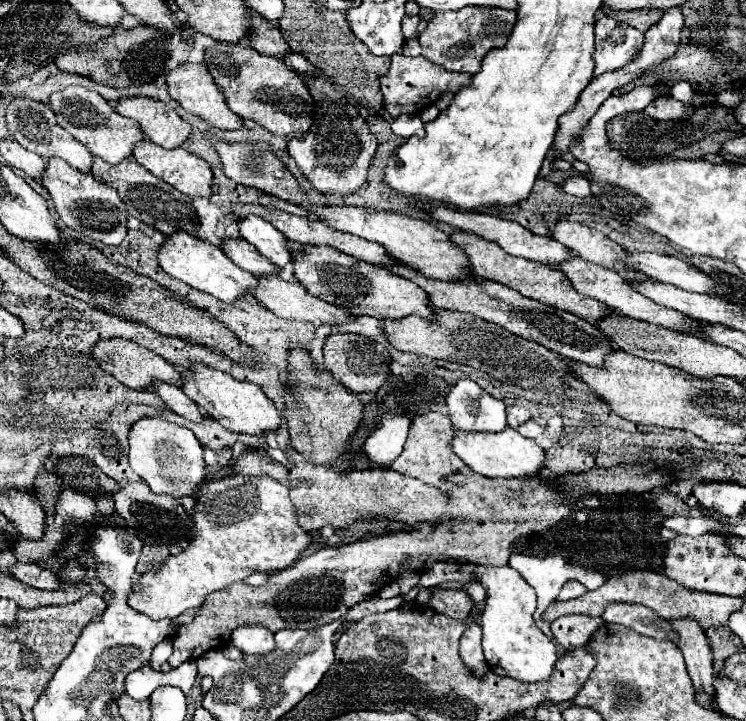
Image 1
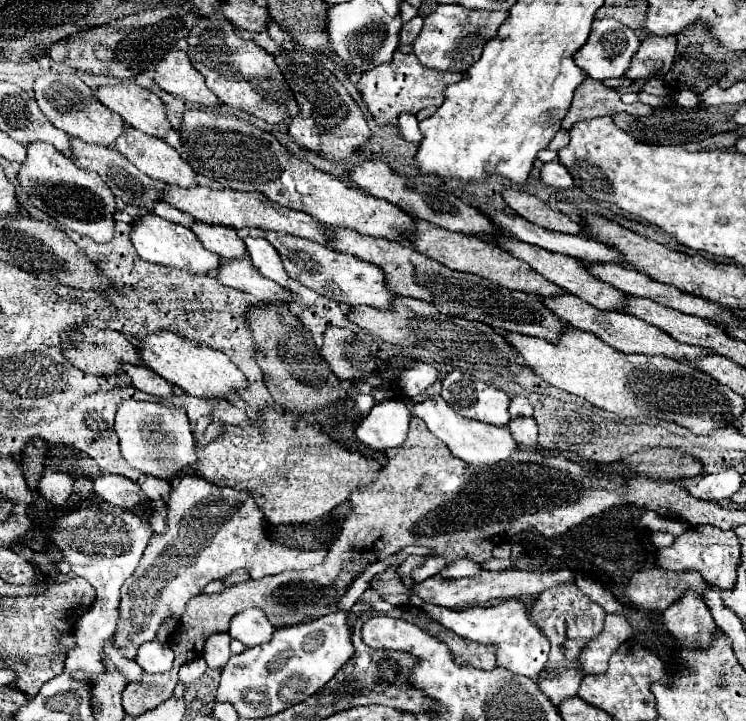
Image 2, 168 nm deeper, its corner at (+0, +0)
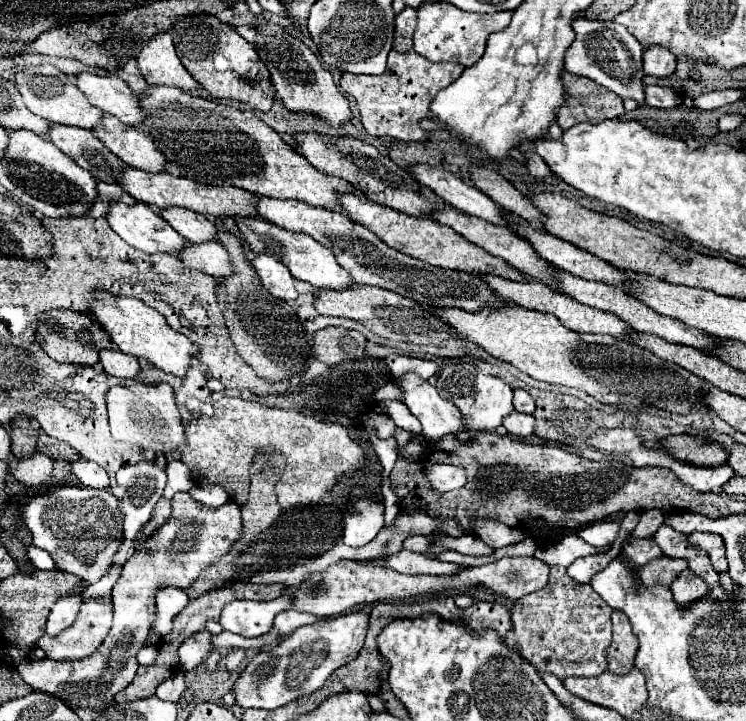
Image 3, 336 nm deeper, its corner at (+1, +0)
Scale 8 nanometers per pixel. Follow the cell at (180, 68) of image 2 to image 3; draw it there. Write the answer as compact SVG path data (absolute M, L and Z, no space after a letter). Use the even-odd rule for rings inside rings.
M160 34L152 38L142 52L138 54L138 68L148 84L158 86L176 86L186 90L188 94L196 92L200 86L190 78L190 72L182 66L180 58L176 56L174 42L170 34Z

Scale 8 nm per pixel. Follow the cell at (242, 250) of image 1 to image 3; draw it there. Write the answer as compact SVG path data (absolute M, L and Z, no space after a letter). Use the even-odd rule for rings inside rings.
M166 208L160 210L160 216L166 218L166 222L192 244L218 240L218 234L214 234L214 222L204 214L196 214L186 208Z

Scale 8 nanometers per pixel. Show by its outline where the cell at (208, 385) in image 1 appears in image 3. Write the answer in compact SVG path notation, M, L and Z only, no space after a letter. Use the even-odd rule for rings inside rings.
M100 290L100 298L92 306L92 316L102 324L102 328L110 334L112 342L122 352L134 358L142 358L166 374L184 378L192 358L196 358L196 354L200 352L198 346L194 346L194 342L190 342L180 332L174 332L166 324L162 314L158 314L154 308L146 306L138 298L114 298L112 294L106 294L104 290Z

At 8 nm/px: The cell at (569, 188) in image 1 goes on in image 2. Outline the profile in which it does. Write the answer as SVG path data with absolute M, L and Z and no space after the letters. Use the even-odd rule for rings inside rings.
M557 160L543 164L543 168L541 168L541 180L545 184L549 184L549 186L555 186L555 188L571 188L573 186L571 174Z

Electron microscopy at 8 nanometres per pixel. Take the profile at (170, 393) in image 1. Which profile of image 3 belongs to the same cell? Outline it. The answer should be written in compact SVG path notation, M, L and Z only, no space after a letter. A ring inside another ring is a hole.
M100 350L102 368L116 378L136 378L140 374L140 364L134 356L128 356L120 350Z

